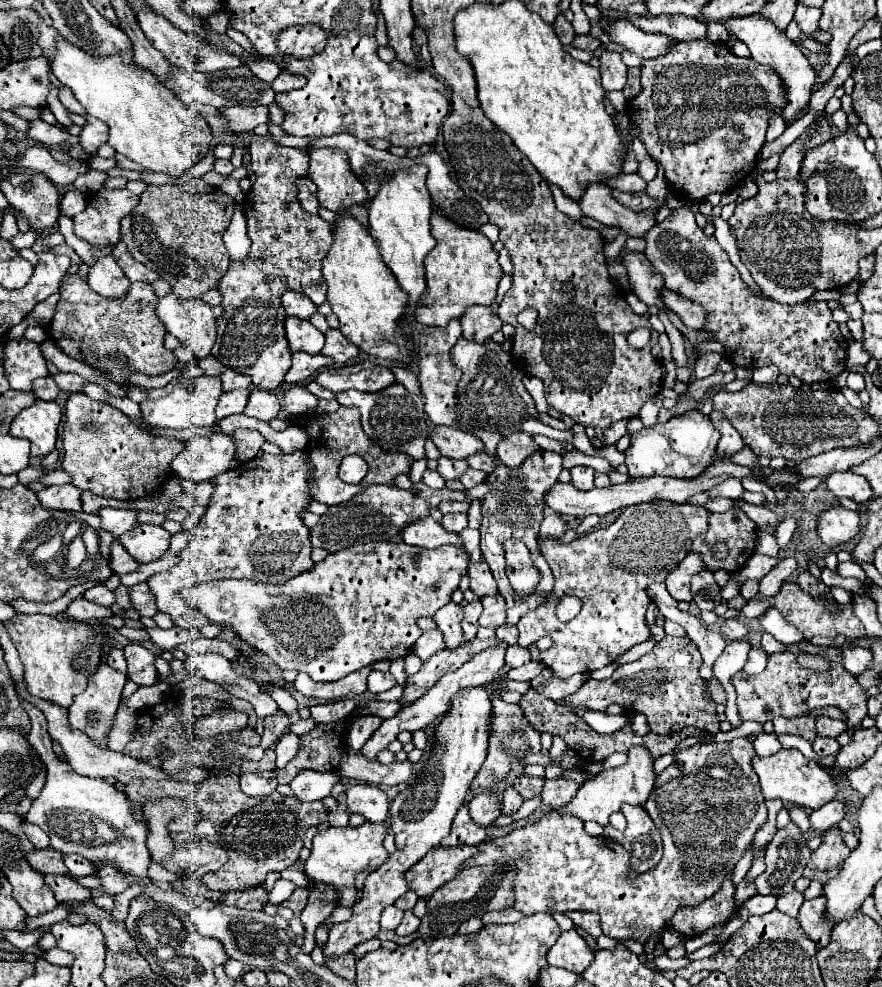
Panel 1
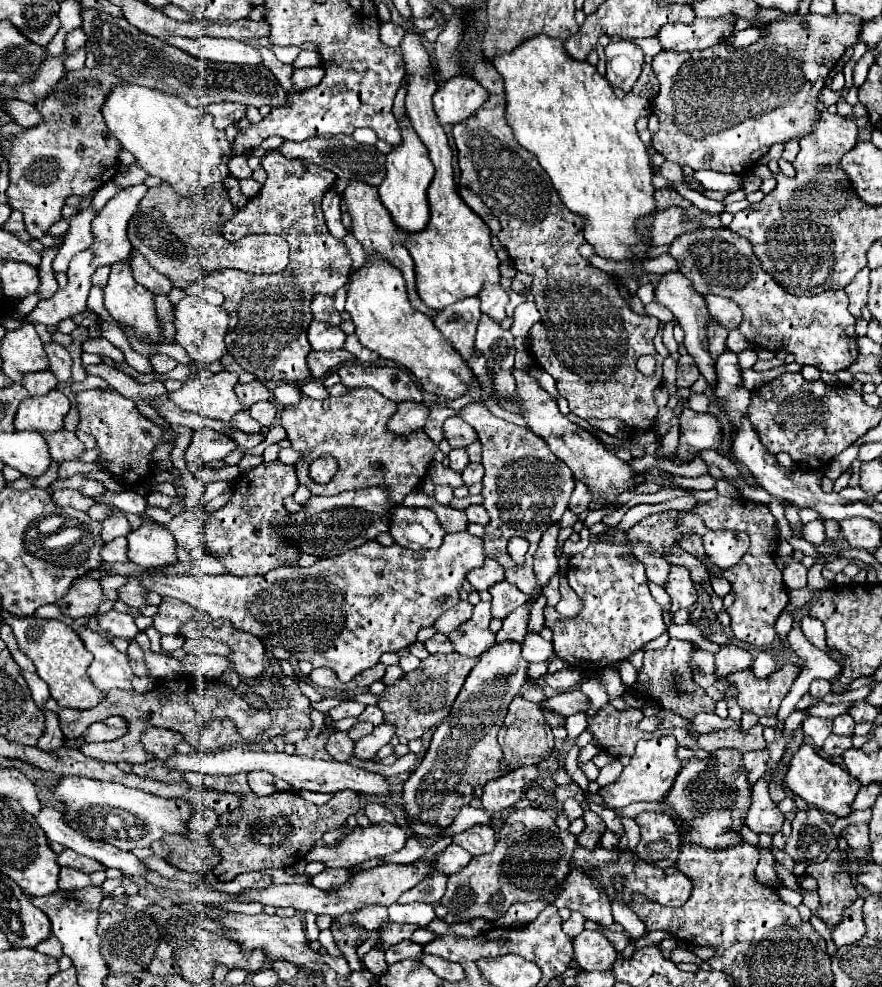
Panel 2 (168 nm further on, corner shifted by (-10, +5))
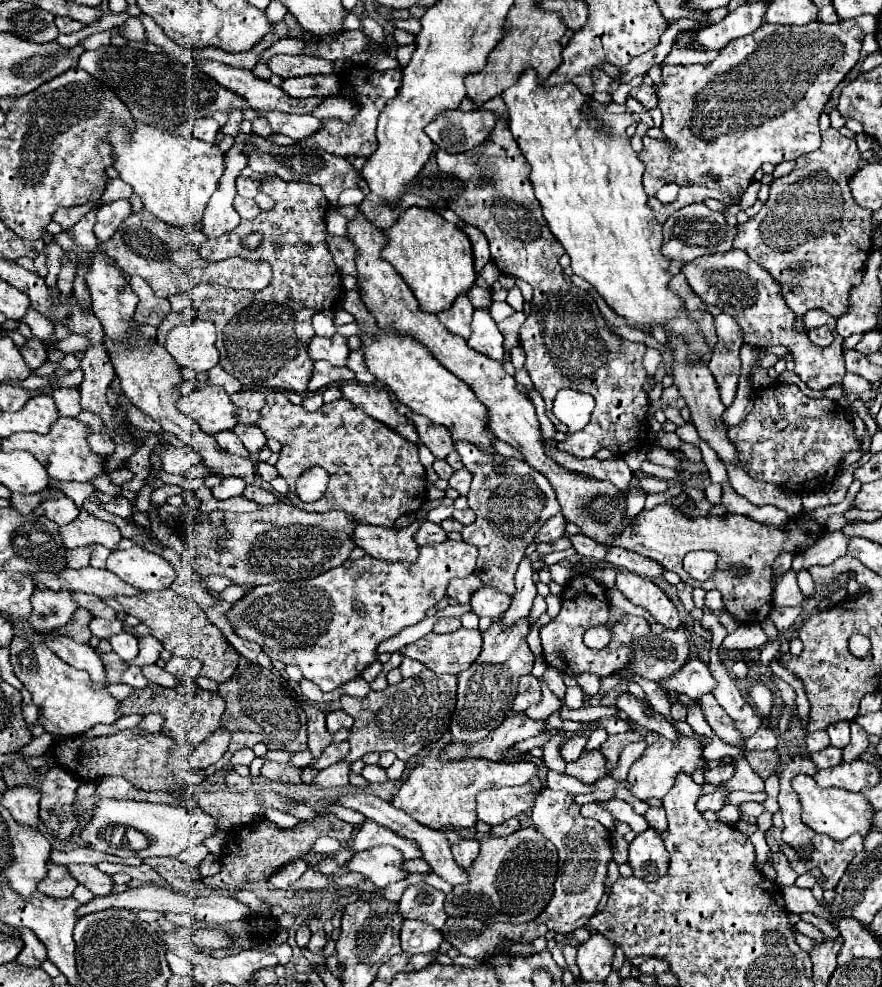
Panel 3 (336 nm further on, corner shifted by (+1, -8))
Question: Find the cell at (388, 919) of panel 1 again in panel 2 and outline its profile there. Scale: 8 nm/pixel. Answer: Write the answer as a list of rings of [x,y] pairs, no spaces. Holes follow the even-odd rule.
[[[400,902],[388,906],[388,914],[390,914],[390,922],[418,924],[418,926],[426,926],[436,916],[430,904],[400,904]]]

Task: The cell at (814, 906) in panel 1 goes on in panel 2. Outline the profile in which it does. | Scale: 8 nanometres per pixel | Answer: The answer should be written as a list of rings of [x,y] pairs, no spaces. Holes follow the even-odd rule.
[[[862,898],[852,902],[844,910],[842,920],[830,928],[830,934],[832,934],[832,940],[834,940],[836,946],[852,944],[858,938],[862,938],[862,934],[866,932],[866,926],[864,926],[864,920],[862,920],[862,904],[864,904]]]

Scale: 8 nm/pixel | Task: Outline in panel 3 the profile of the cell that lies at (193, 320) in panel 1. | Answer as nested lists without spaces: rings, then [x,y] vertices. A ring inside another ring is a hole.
[[[191,319],[169,331],[165,347],[179,367],[191,367],[199,373],[219,363],[215,339],[215,325],[211,321]]]

